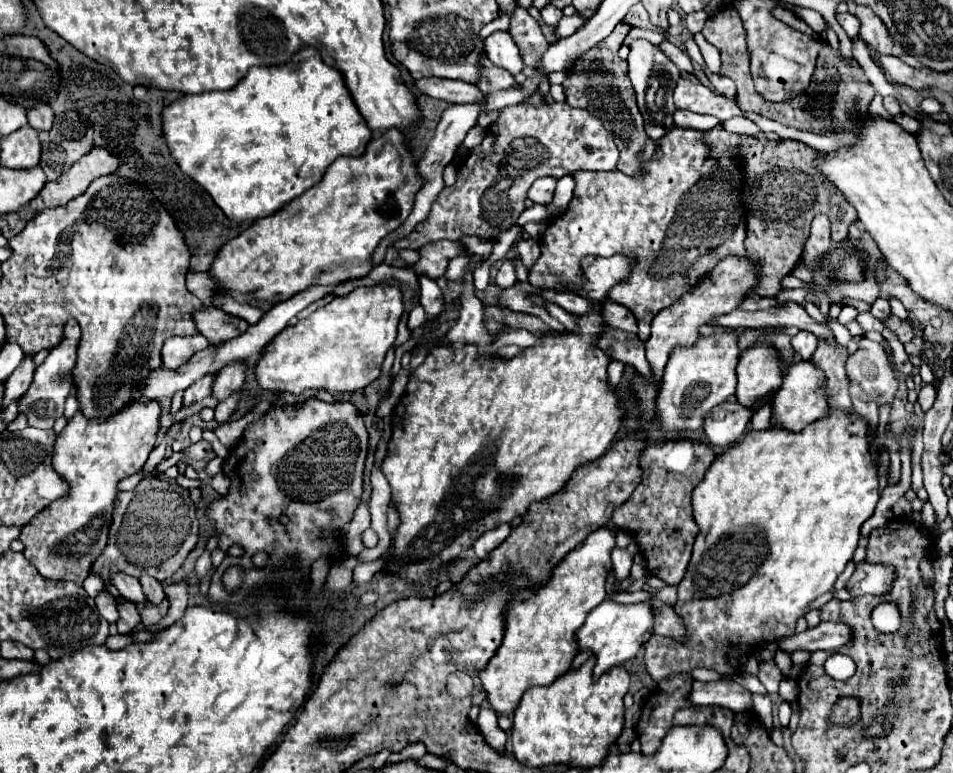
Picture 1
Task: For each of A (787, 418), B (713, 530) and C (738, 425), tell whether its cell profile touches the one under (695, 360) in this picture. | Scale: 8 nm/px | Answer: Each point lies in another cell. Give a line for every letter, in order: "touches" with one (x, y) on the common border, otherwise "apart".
A: apart
B: apart
C: touches (712, 410)

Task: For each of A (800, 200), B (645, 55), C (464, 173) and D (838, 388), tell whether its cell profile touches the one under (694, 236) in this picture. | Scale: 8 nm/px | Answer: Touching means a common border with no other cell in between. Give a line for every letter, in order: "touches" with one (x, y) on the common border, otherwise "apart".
A: touches (721, 157)
B: touches (664, 135)
C: touches (593, 170)
D: apart

